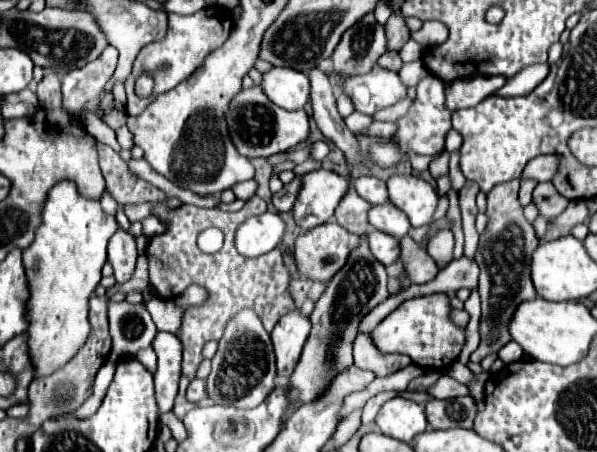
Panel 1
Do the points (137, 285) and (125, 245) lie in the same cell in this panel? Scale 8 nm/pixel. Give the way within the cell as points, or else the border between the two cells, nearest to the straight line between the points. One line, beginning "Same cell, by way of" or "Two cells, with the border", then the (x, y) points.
Two cells, with the border (116, 284), (123, 284), (131, 280), (131, 277), (133, 276), (136, 267), (138, 254), (140, 251)

